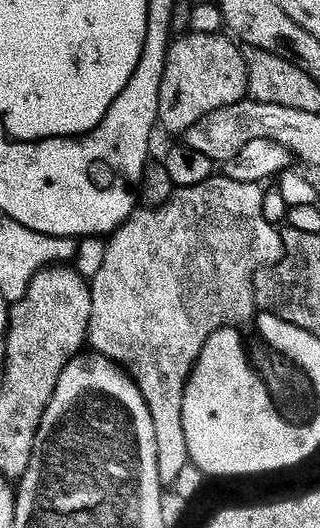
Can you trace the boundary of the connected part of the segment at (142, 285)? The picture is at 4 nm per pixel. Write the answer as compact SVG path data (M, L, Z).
M211 177L200 181L200 185L179 187L164 205L159 207L142 207L135 209L123 223L106 239L106 252L100 269L89 280L90 296L92 297L92 313L86 330L86 343L91 352L111 359L129 375L138 386L144 401L148 405L148 413L152 413L152 427L156 429L156 473L160 477L163 488L173 488L180 469L190 462L188 441L184 441L184 389L190 376L194 362L200 357L200 349L204 349L204 341L216 333L221 327L238 327L249 324L256 314L254 306L254 275L282 256L282 233L275 224L264 219L261 208L263 188L256 183L241 183L225 177Z

